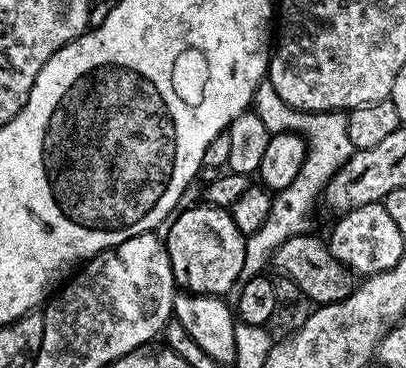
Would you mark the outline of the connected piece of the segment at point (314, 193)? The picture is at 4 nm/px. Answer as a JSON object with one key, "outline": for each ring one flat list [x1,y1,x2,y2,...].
{"outline":[[264,80,257,88,253,103,253,113,261,120,261,124,265,124,265,128,271,135,294,132,296,134,302,134,303,141,307,143,307,155,301,164,301,170,297,172,297,180,293,180,293,184,289,184,289,188,278,191,272,197,269,216,265,216,261,238,267,241,268,251,274,252,277,248,281,248,281,244,285,244,287,238,297,236,308,229,307,213,314,208,315,202,317,206,322,192,329,184,331,177,351,159,351,155,355,153,356,149,355,145,349,140,346,113,337,110,316,110,314,112,309,110,295,110,289,104,285,104,285,100,281,100,281,96,277,96,277,92,270,80]]}

